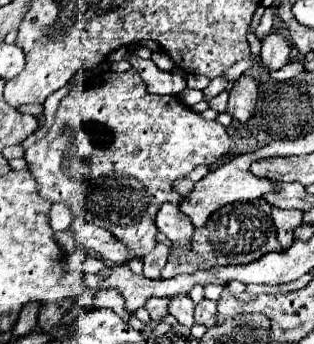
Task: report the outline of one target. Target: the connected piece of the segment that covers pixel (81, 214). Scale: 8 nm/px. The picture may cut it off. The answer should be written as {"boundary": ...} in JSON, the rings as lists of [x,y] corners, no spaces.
{"boundary":[[[130,68],[120,74],[102,72],[84,80],[78,88],[74,86],[68,96],[62,98],[46,136],[28,148],[24,158],[28,162],[28,170],[38,180],[42,198],[68,204],[74,216],[110,230],[134,256],[142,258],[158,244],[154,216],[160,206],[164,202],[178,206],[184,204],[184,196],[172,188],[174,180],[190,174],[198,164],[218,162],[228,154],[228,150],[230,138],[224,126],[192,112],[176,96],[150,94],[138,72]]]}

